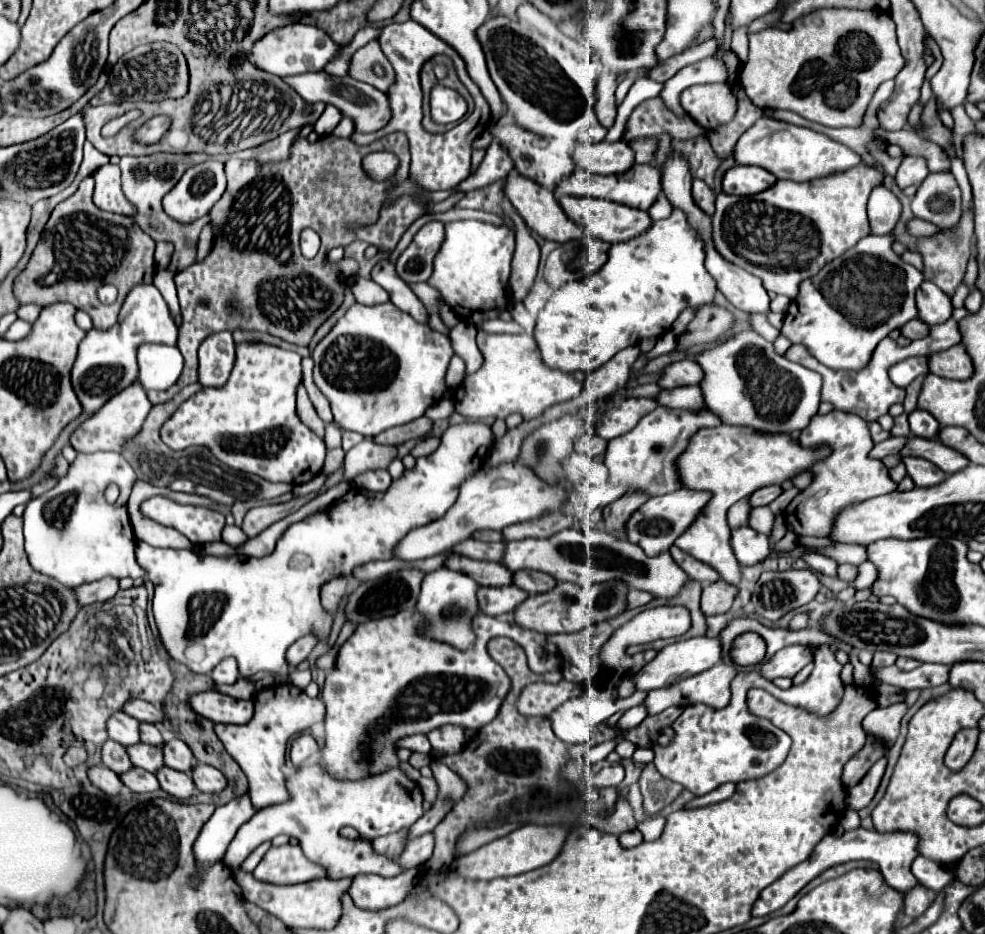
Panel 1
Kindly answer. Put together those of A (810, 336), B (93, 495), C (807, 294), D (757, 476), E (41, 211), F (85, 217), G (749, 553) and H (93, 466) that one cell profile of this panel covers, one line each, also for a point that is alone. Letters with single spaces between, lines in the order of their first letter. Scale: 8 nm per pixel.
A C
B H
D
E
F
G

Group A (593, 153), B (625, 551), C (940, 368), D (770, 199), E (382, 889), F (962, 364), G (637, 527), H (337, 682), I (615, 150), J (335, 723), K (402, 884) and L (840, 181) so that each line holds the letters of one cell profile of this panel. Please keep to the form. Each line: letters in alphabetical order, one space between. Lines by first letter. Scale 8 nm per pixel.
A I
B
C F
D L
E K
G
H J

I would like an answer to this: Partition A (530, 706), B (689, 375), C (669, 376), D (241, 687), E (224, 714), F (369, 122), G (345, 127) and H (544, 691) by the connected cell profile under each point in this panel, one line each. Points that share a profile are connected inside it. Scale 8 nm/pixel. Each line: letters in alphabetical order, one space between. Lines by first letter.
A H
B C
D
E
F
G

